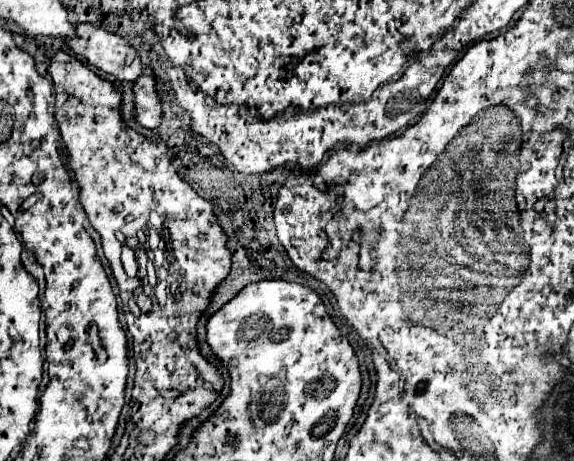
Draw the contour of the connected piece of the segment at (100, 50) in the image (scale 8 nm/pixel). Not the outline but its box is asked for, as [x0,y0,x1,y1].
[63,23,143,81]

